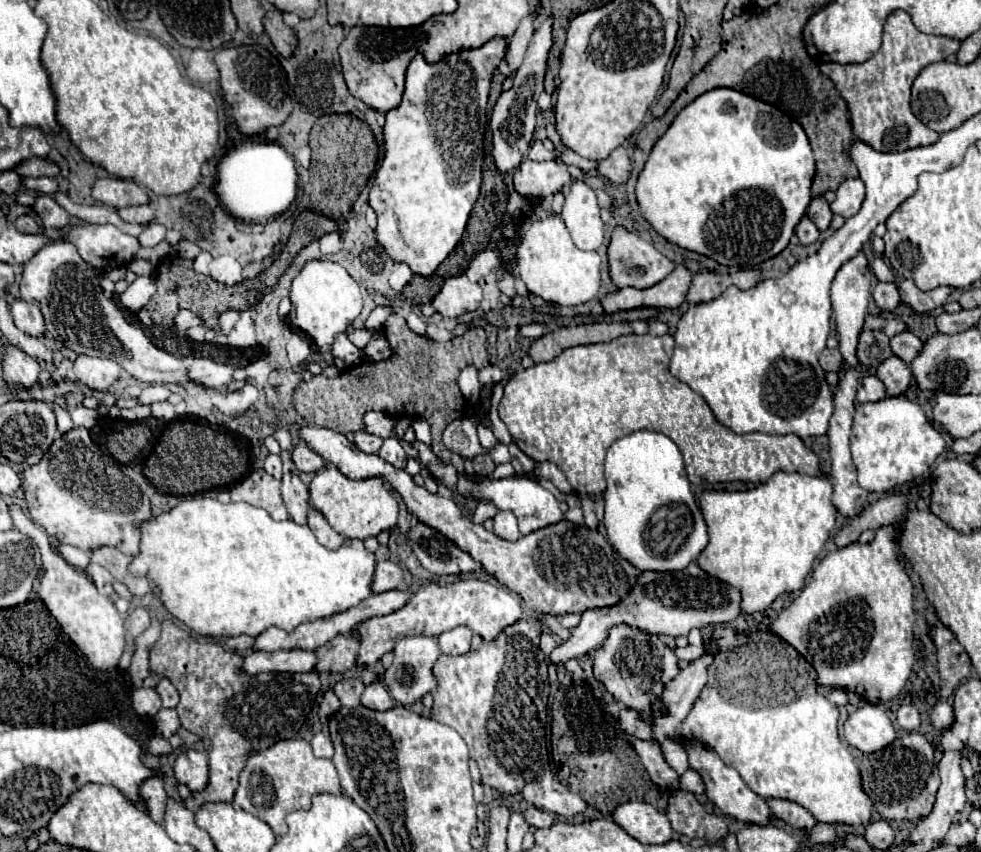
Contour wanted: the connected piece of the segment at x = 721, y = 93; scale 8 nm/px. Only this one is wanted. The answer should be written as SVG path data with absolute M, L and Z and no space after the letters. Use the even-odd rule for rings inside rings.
M721 87L689 103L655 143L637 179L637 201L647 223L667 241L725 267L757 267L787 247L811 203L813 177L813 151L797 121L769 103Z

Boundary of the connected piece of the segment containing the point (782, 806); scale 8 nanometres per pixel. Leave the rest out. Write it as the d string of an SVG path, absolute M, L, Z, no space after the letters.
M767 799L767 803L769 803L771 813L777 819L785 821L787 825L791 825L795 829L809 829L809 827L813 827L817 823L815 817L807 809L803 809L801 805L793 803L793 801L787 801L787 799Z

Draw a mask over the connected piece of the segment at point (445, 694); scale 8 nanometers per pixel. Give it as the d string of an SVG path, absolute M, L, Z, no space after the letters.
M525 619L505 627L497 639L485 641L479 635L473 635L471 649L463 655L441 655L433 667L437 677L437 689L433 695L431 717L443 725L453 727L469 747L471 757L477 761L481 771L483 785L489 785L501 793L521 793L527 803L533 803L539 809L545 809L559 817L573 817L585 813L587 803L581 795L571 793L549 767L549 753L545 741L545 723L547 723L547 663L545 653L539 649L539 631L533 629Z

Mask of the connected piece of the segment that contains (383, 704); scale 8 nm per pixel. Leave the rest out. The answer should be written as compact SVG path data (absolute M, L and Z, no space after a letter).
M379 681L365 687L365 691L361 695L361 705L367 709L373 709L373 711L389 711L395 707L387 689Z

